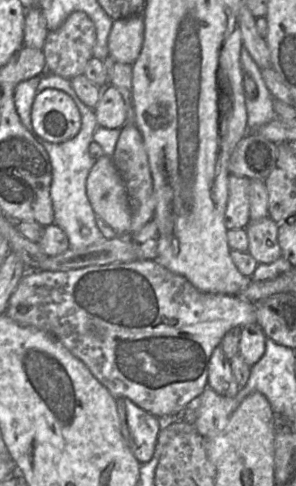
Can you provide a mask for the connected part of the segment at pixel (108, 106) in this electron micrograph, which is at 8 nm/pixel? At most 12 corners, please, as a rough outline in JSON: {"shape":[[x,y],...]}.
{"shape":[[106,85],[94,108],[98,125],[122,128],[126,108],[119,91]]}

